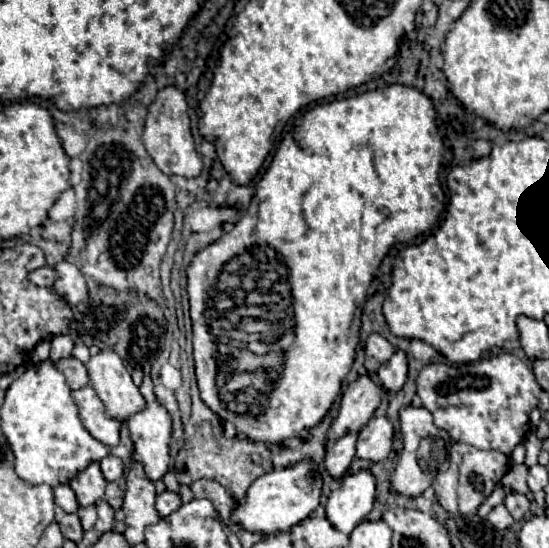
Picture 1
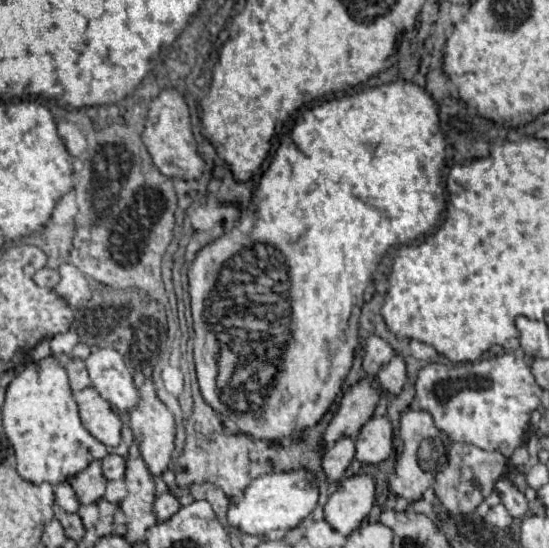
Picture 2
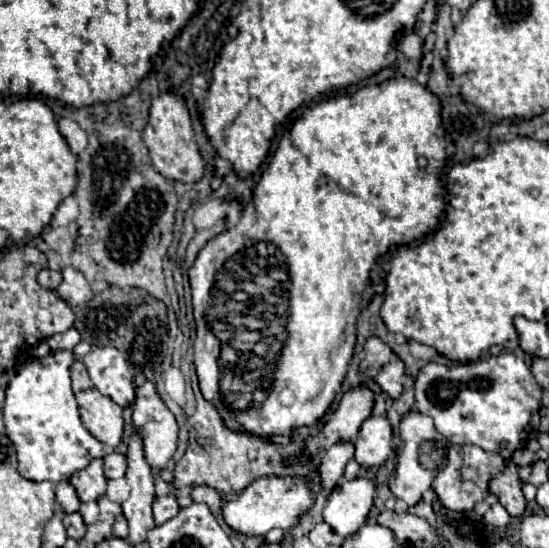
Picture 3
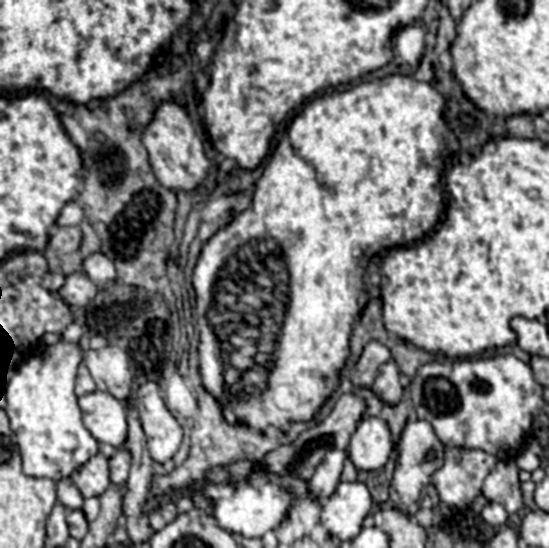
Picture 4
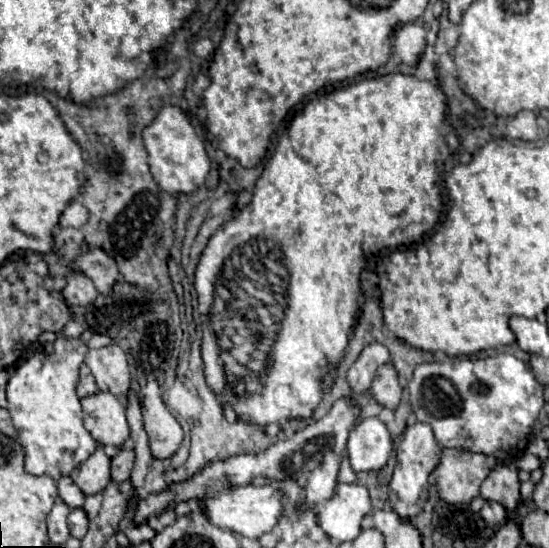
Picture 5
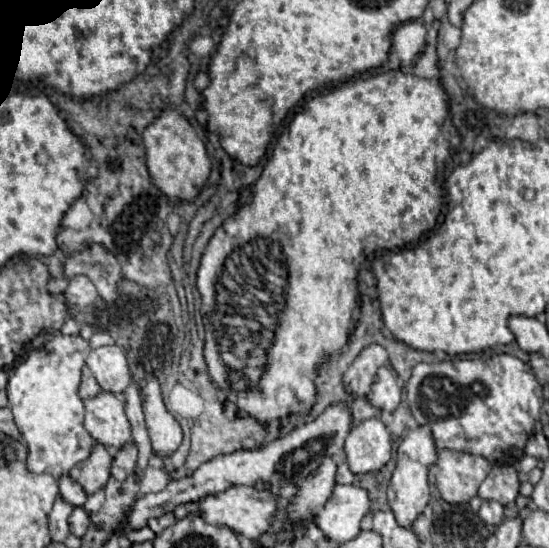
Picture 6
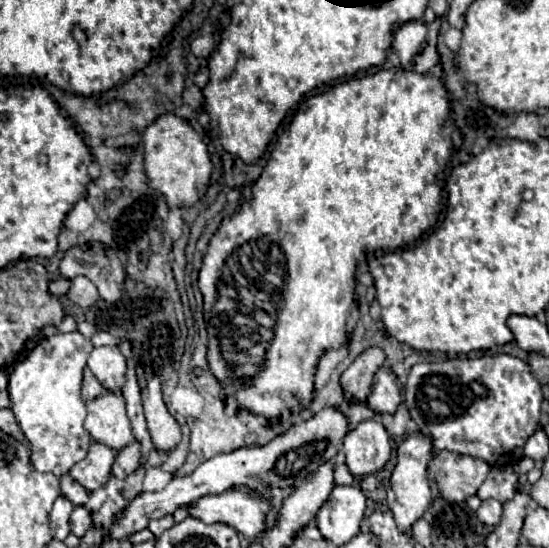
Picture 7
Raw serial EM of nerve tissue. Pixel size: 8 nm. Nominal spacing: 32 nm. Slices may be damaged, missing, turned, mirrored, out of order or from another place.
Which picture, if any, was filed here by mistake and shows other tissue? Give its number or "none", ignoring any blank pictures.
none

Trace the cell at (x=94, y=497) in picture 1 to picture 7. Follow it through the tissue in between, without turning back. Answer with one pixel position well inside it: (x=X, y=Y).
(x=93, y=473)

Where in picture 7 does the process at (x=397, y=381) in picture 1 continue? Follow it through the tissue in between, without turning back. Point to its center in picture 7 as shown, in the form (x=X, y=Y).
(x=386, y=397)

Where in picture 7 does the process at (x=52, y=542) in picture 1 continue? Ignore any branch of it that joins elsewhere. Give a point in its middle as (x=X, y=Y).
(x=59, y=517)

